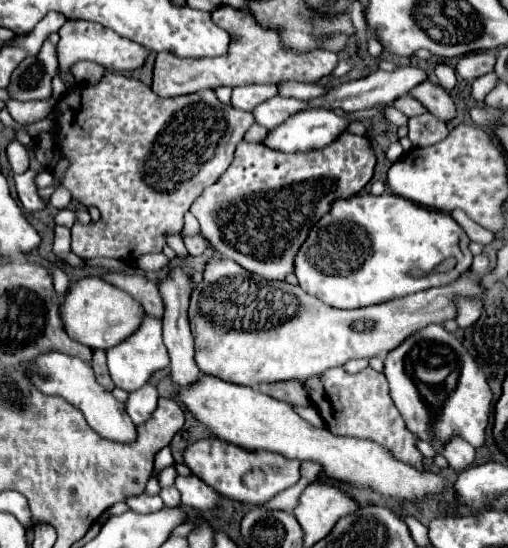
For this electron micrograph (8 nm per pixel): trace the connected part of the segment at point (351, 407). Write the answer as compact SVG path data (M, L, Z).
M330 368L322 376L308 378L302 384L332 434L376 440L378 444L394 452L398 460L406 460L408 464L414 464L420 470L424 468L422 454L416 448L418 438L404 426L404 420L398 408L390 400L390 390L388 390L384 374L372 368L364 368L362 372L352 376L352 374L346 374L342 368Z

